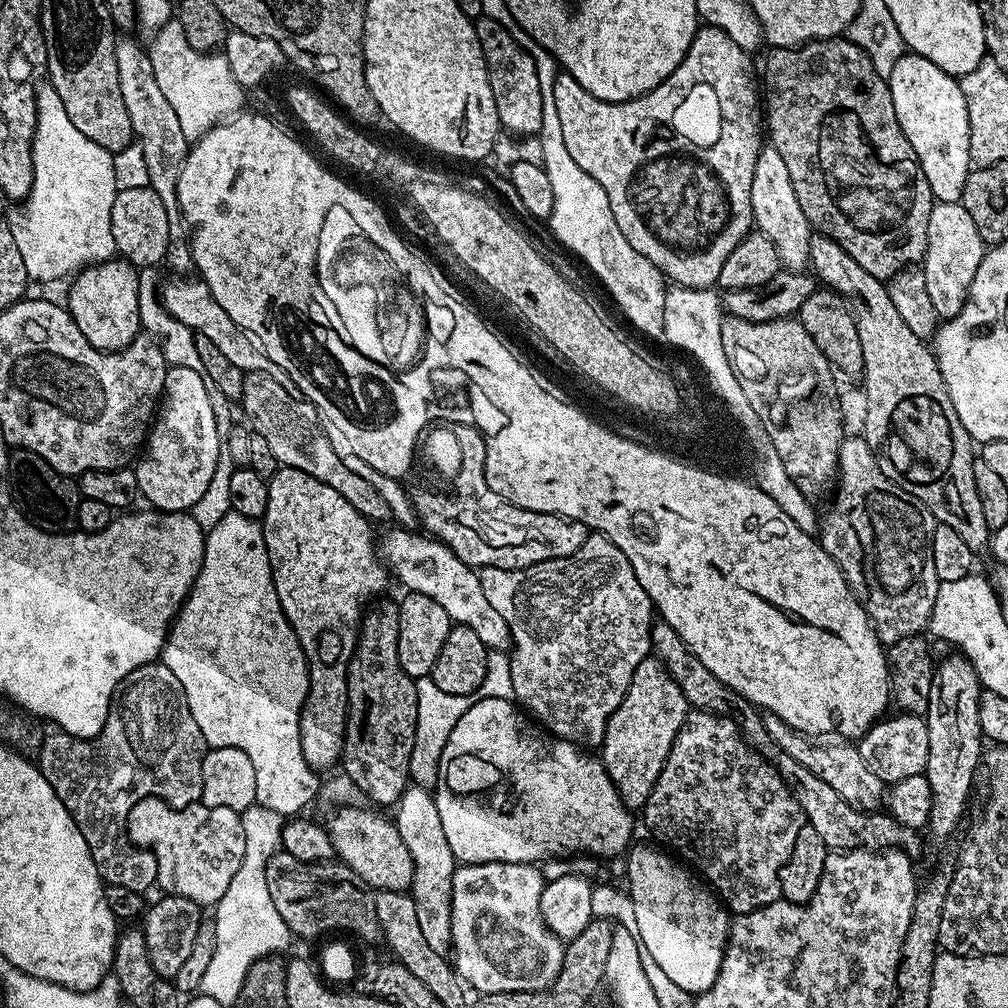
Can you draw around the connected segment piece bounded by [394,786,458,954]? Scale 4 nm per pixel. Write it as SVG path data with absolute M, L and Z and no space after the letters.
M410 786L400 795L400 801L394 806L394 823L398 834L402 834L402 842L406 842L406 850L410 850L410 858L414 858L414 878L410 895L414 898L414 911L418 914L418 926L422 926L422 935L432 949L441 954L452 947L452 879L458 867L456 855L450 850L450 842L446 842L446 834L442 830L442 817L438 814L435 795L429 789Z

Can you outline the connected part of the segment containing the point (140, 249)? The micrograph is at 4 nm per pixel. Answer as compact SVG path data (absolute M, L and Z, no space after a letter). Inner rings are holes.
M147 184L141 186L121 187L115 196L111 211L111 234L117 253L130 265L140 270L162 264L169 248L169 214L162 198Z

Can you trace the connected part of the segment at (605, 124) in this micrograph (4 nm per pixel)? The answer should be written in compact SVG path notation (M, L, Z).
M704 26L699 29L698 35L692 39L692 45L682 58L682 62L670 73L654 90L647 92L626 102L606 102L597 100L594 94L582 90L578 82L569 72L557 71L554 78L554 107L558 109L558 122L562 126L562 142L566 142L566 150L570 150L570 158L606 190L606 198L610 198L610 210L614 214L614 222L618 222L618 230L626 234L626 242L638 250L638 254L651 262L658 271L663 274L673 285L681 288L712 288L716 284L718 273L730 258L730 250L742 242L749 232L753 231L754 221L752 218L752 207L750 206L750 184L754 182L754 162L758 158L762 147L762 112L756 107L761 107L762 100L758 95L758 68L752 65L753 57L746 50L730 38L721 28Z

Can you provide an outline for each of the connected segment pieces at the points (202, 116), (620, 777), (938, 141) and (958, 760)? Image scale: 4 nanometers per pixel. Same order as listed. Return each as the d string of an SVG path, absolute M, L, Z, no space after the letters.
M173 18L155 33L150 43L154 78L170 98L170 107L178 114L182 134L190 142L201 140L217 124L237 115L240 103L246 96L245 89L234 78L230 62L222 54L196 48L186 38L179 19Z
M650 654L642 662L638 662L638 670L634 670L630 686L614 714L608 719L604 743L599 745L598 756L602 761L609 778L614 782L622 802L629 810L643 809L645 802L650 798L654 786L658 782L658 774L662 774L666 758L674 746L674 738L678 730L684 725L688 717L690 705L684 697L684 691L674 682L674 678L668 673L668 667L663 660Z
M906 54L898 58L894 70L886 79L890 86L890 98L894 98L894 114L898 118L898 126L902 126L902 134L910 138L914 154L918 154L922 174L926 174L926 182L930 182L933 201L959 201L966 186L968 173L974 167L970 158L970 122L966 110L966 98L962 98L959 79L946 74L934 62L930 62L930 58L922 58L915 54Z
M963 654L948 656L935 665L930 686L930 702L924 725L930 738L930 754L926 775L932 791L932 817L927 831L944 840L960 824L968 808L972 779L982 764L980 730L980 697L982 685L971 661Z

